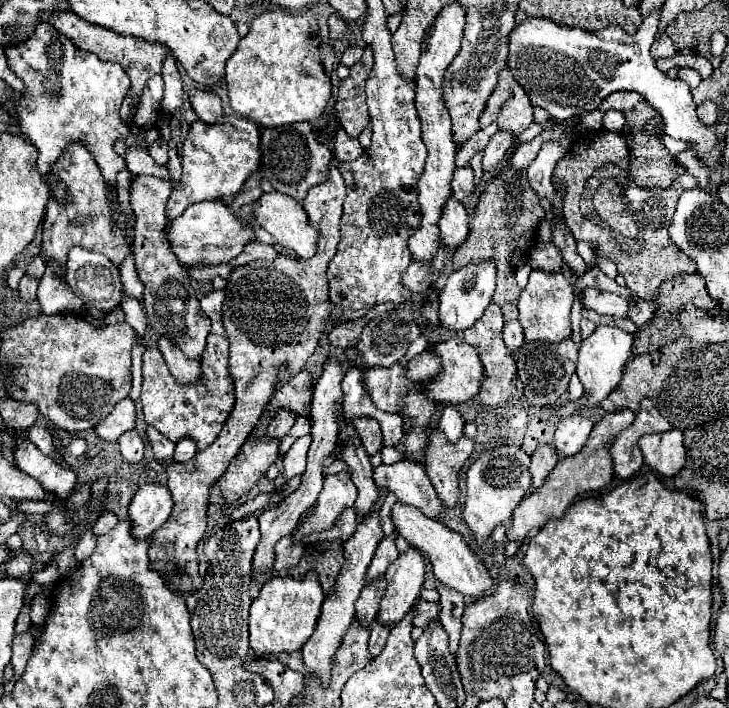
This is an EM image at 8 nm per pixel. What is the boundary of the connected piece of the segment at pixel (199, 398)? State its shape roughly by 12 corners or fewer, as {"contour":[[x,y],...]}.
{"contour":[[225,293],[201,309],[211,333],[201,381],[181,385],[155,347],[143,353],[145,421],[209,447],[235,405],[221,323]]}

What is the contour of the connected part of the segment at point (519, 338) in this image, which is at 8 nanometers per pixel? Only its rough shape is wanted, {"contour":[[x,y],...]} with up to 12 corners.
{"contour":[[507,321],[503,341],[509,353],[523,343],[519,321]]}

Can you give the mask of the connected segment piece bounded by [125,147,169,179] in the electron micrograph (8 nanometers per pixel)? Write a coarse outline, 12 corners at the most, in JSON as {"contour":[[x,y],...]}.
{"contour":[[141,147],[127,149],[125,161],[133,175],[169,179],[169,171],[157,165]]}

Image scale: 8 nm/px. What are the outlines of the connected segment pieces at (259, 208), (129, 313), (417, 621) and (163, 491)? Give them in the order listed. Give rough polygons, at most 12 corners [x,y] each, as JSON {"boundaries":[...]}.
{"boundaries":[[[263,193],[253,221],[299,257],[311,257],[317,229],[299,201]],[[125,297],[125,321],[143,337],[147,319],[137,299]],[[420,601],[413,625],[425,627],[439,617],[439,603]],[[159,483],[137,489],[129,519],[149,537],[169,519],[173,497]]]}

